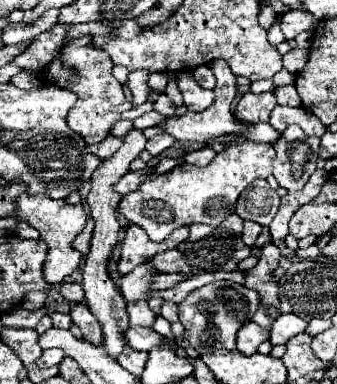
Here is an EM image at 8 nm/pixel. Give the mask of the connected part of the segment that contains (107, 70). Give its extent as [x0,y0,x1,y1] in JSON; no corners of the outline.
[58,35,133,145]

